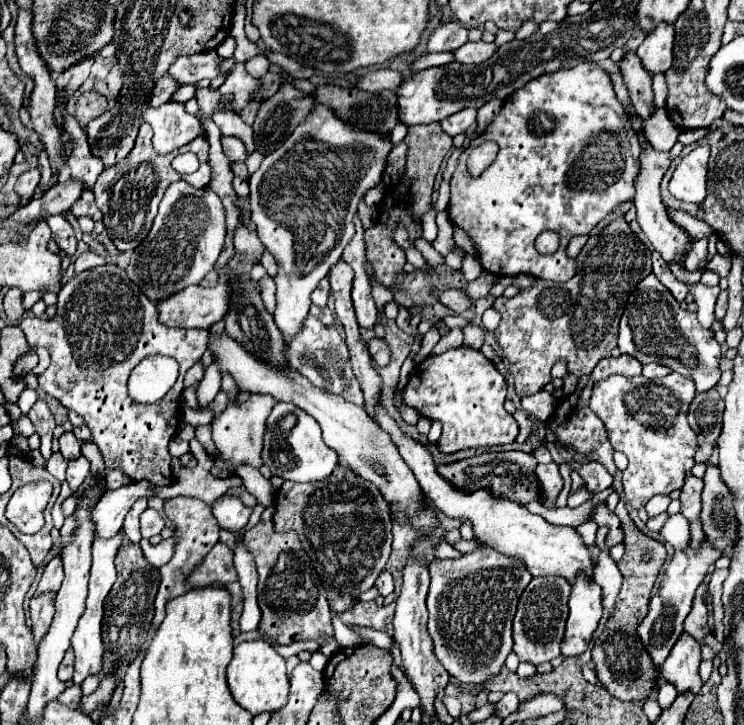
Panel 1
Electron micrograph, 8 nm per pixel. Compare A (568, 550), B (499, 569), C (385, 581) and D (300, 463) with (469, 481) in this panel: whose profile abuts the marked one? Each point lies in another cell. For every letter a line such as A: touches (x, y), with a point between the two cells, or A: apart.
A: touches (477, 490)
B: apart
C: apart
D: apart

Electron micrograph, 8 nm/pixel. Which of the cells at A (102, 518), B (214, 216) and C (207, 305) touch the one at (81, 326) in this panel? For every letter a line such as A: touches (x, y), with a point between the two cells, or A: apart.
A: touches (144, 481)
B: touches (138, 288)
C: touches (175, 326)

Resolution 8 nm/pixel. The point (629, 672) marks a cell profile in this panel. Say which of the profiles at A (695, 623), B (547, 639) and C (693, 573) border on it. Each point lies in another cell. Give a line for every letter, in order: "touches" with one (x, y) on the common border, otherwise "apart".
A: apart
B: apart
C: touches (640, 637)

